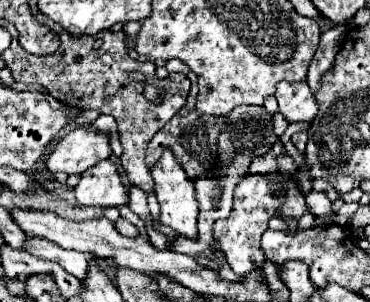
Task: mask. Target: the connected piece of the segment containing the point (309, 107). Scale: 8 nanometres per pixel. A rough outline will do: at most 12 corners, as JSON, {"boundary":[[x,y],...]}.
{"boundary":[[281,81],[275,97],[289,121],[311,121],[317,101],[307,81]]}

